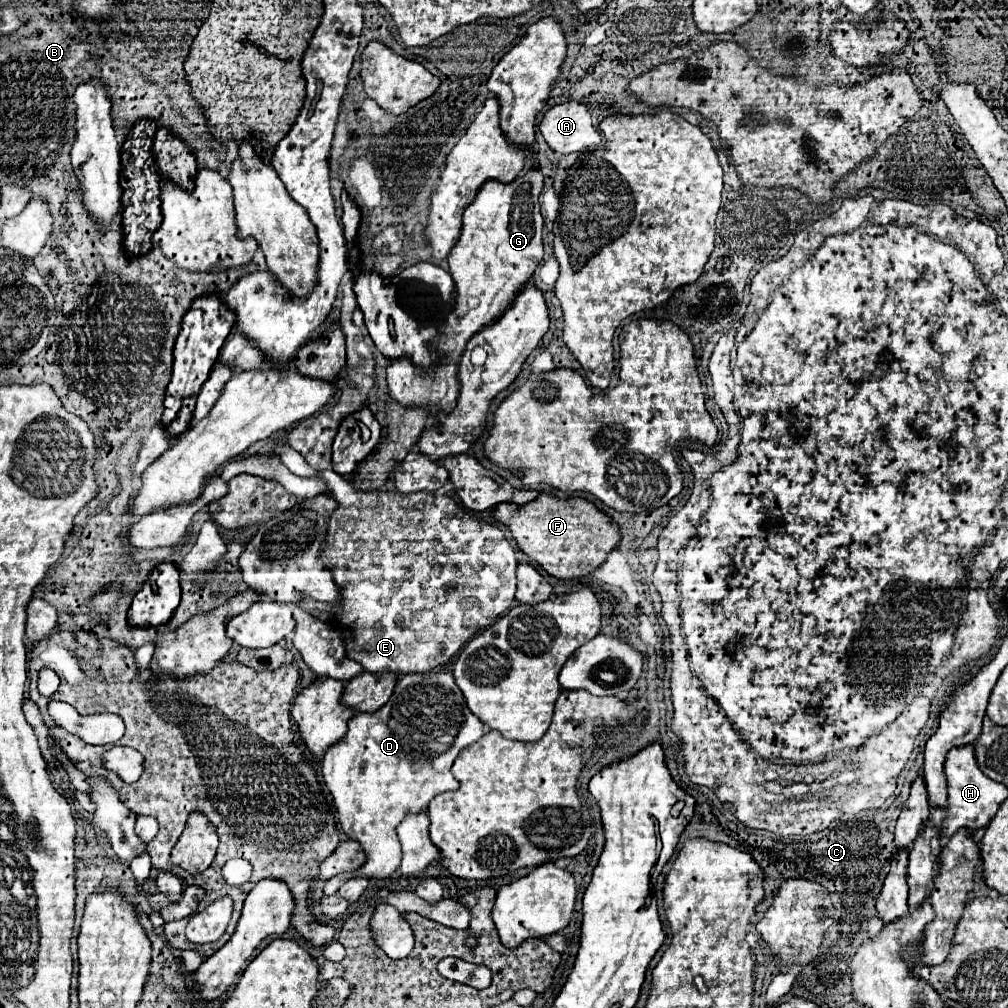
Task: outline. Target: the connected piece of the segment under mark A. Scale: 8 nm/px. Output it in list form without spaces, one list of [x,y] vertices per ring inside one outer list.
[[[565,101],[551,107],[543,115],[539,131],[543,133],[549,147],[563,155],[577,153],[601,143],[601,137],[591,123],[587,107],[577,101]]]

